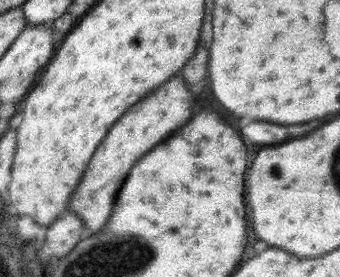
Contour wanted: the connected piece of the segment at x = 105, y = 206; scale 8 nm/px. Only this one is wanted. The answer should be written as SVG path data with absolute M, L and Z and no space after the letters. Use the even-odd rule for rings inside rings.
M172 77L156 93L138 101L126 115L122 115L122 119L118 119L118 123L114 123L114 127L108 131L106 139L98 145L94 157L90 159L88 169L73 191L68 205L68 210L82 219L86 234L96 233L104 227L130 167L158 142L165 140L174 129L184 125L192 117L192 105L194 99L184 81L180 77Z

